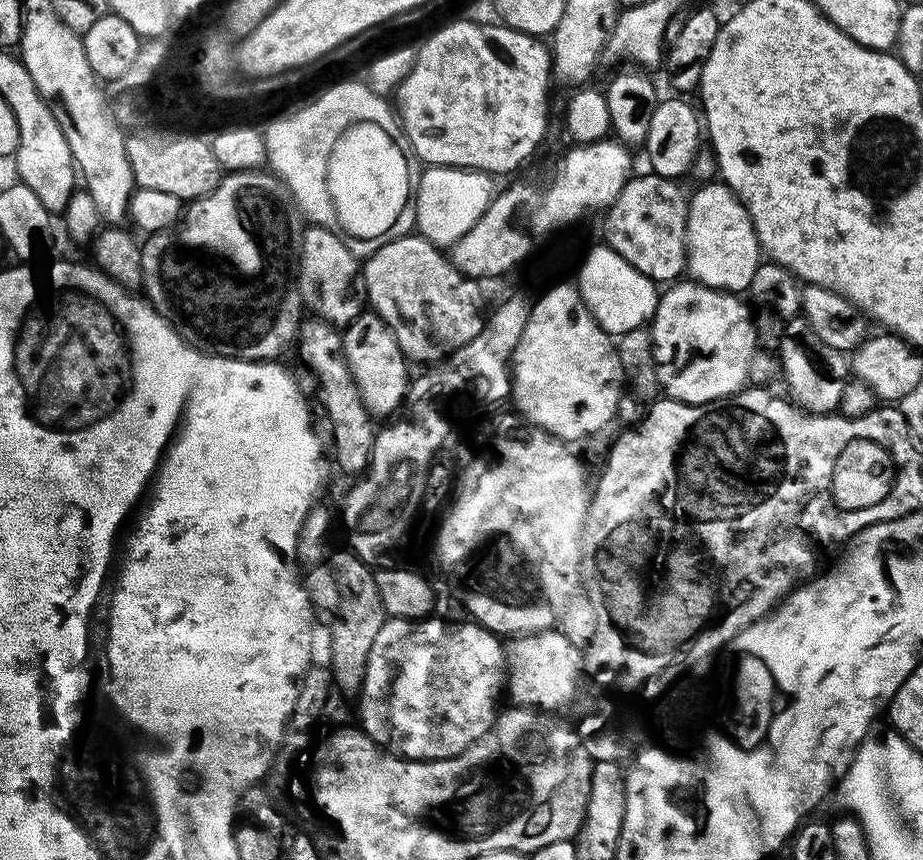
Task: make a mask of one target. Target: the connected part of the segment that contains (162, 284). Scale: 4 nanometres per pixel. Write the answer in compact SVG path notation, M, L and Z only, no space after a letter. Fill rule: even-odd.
M245 168L245 169L244 169L244 171L242 171L242 172L228 172L228 173L227 173L227 174L224 174L224 175L223 175L223 176L222 176L222 178L221 178L221 180L220 180L220 185L219 185L219 186L217 186L217 188L216 188L216 189L215 189L215 190L213 190L213 192L212 192L212 193L210 193L210 194L209 194L209 195L208 195L208 196L204 196L204 197L202 197L202 198L200 198L200 199L196 199L196 200L193 200L193 201L191 201L191 203L189 203L189 204L188 204L188 205L187 205L187 208L186 208L186 211L185 211L185 212L184 212L184 213L183 213L183 216L182 216L182 222L180 222L180 223L177 223L177 224L176 224L176 225L175 225L175 227L173 227L173 228L172 228L172 229L171 229L171 230L165 230L165 231L159 231L159 232L157 232L157 233L155 233L155 234L152 234L152 235L149 235L149 236L148 236L148 237L147 237L147 239L145 239L145 240L144 240L144 241L143 241L143 244L142 244L142 247L141 247L141 249L140 249L140 253L141 253L141 254L142 254L142 270L143 270L143 271L144 271L144 282L143 282L143 285L142 285L142 292L143 292L143 295L144 295L144 296L145 296L145 297L146 297L146 299L147 299L147 301L148 301L148 303L149 303L149 304L151 304L151 305L152 305L152 307L153 307L153 308L155 308L155 310L156 310L156 312L157 312L157 314L158 314L158 315L160 315L160 316L163 316L163 317L164 317L164 320L165 320L165 322L167 322L167 323L168 323L168 325L169 325L169 326L171 326L171 327L172 327L172 328L173 328L173 329L174 329L174 331L176 331L176 333L177 333L177 334L178 334L178 335L180 335L180 336L181 336L181 338L183 338L183 339L184 339L184 340L185 340L185 342L186 342L186 343L188 343L188 344L190 344L190 345L192 345L192 347L193 347L193 348L198 348L198 349L200 349L200 351L201 351L201 352L211 352L211 353L212 353L212 355L214 355L214 356L225 356L225 357L226 357L226 358L234 358L234 359L235 359L235 360L246 360L246 361L250 361L250 360L262 360L262 361L265 361L265 362L272 362L272 361L275 361L275 359L274 359L274 358L275 358L275 356L280 356L280 355L282 355L282 354L283 354L283 352L284 352L284 351L286 351L286 350L287 350L287 348L288 348L288 343L290 343L290 342L291 342L291 340L292 340L292 343L293 343L293 341L295 341L295 340L296 340L296 339L297 339L297 336L298 336L298 333L299 333L299 331L300 331L300 323L301 323L301 321L302 321L302 314L300 314L300 312L301 312L301 313L302 313L302 301L301 301L301 299L300 299L300 287L299 287L299 286L297 286L297 285L296 285L296 273L297 273L297 271L298 271L298 257L299 257L299 254L300 254L300 237L301 237L301 235L302 235L302 223L301 223L301 224L300 224L300 220L301 220L301 221L302 221L302 213L301 213L301 211L300 211L300 209L299 209L299 208L297 208L297 206L296 206L296 199L295 199L295 198L294 198L294 197L293 197L293 196L292 196L292 192L291 192L291 191L290 191L290 189L289 189L289 188L288 188L288 187L287 187L287 186L285 186L285 185L284 185L284 181L283 181L283 180L281 180L281 179L280 179L280 177L279 177L279 176L277 176L277 175L275 175L275 174L273 174L273 173L272 173L272 172L271 172L271 171L268 171L268 170L257 170L257 169L255 169L255 168ZM164 248L173 248L173 250L174 250L174 251L176 251L176 252L177 252L177 254L178 254L178 255L180 255L180 257L178 257L178 258L177 258L177 260L172 260L172 261L170 261L170 262L169 262L169 264L168 264L168 260L167 260L167 258L166 258L166 257L164 257Z

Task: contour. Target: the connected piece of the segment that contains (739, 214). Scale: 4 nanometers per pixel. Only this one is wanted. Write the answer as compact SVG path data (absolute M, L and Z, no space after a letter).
M723 182L716 184L704 184L696 193L691 193L688 202L688 259L687 271L692 271L691 279L697 284L705 284L708 288L718 288L733 294L740 294L751 289L752 281L757 279L756 267L762 261L762 249L756 240L756 231L752 225L752 219L748 217L748 211L744 203L737 198L732 189Z

